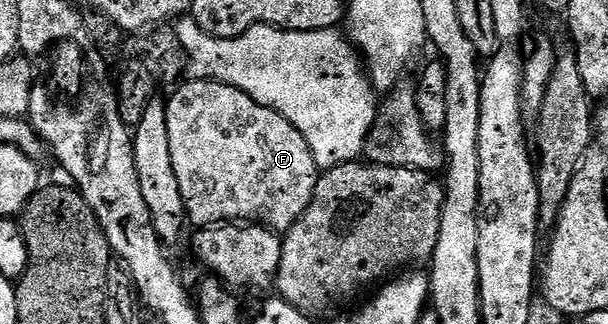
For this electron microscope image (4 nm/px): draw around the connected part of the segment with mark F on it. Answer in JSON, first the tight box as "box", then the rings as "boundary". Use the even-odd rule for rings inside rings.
{"box":[166,78,318,234],"boundary":[[[192,78],[189,81],[189,84],[181,83],[175,89],[177,92],[172,97],[167,97],[166,100],[168,106],[166,130],[170,134],[170,158],[174,162],[174,178],[178,178],[178,190],[182,190],[182,202],[187,219],[191,223],[193,220],[196,226],[215,226],[225,222],[255,222],[263,224],[265,228],[270,228],[277,234],[283,234],[293,228],[298,222],[298,218],[302,218],[306,206],[310,206],[310,202],[314,199],[314,190],[318,179],[314,154],[310,154],[310,146],[306,146],[306,138],[302,134],[298,134],[298,130],[294,130],[294,126],[290,126],[290,122],[286,122],[286,118],[282,118],[282,114],[278,114],[273,108],[267,108],[254,102],[254,98],[250,98],[234,86],[223,84],[217,80]]]}

